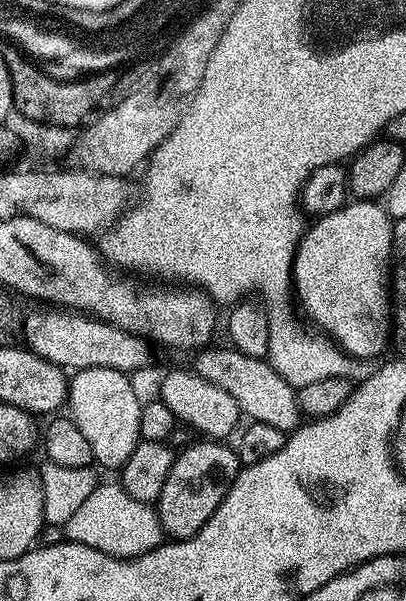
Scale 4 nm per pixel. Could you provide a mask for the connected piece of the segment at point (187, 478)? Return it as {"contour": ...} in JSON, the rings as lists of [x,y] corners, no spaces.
{"contour":[[[197,439],[193,443],[186,444],[174,456],[167,483],[163,483],[163,491],[155,502],[161,532],[173,539],[194,537],[200,531],[219,507],[239,468],[236,448],[229,446],[228,449],[217,439]]]}

